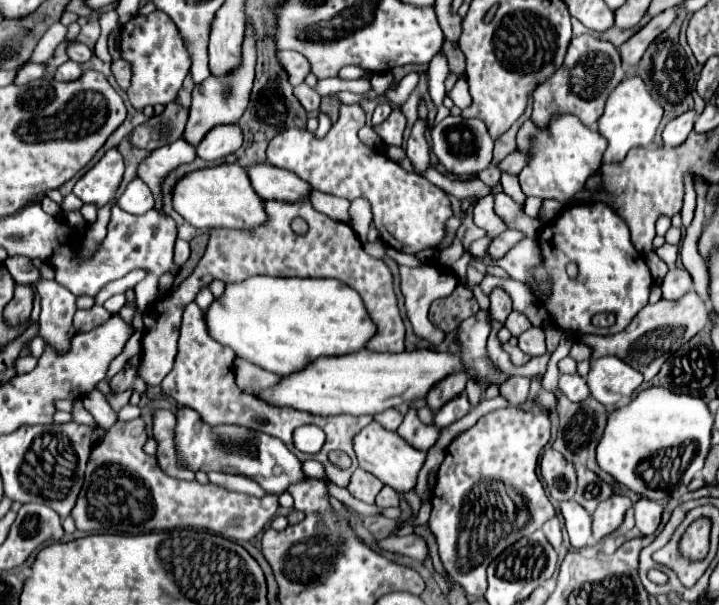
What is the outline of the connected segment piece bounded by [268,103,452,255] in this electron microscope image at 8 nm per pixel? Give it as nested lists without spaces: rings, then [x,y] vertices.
[[[358,103],[340,105],[340,117],[324,139],[316,139],[306,129],[288,129],[268,145],[268,163],[296,173],[314,189],[344,197],[366,197],[372,203],[374,225],[380,239],[402,253],[418,253],[432,249],[444,239],[444,223],[452,217],[452,207],[446,193],[416,173],[406,173],[398,163],[384,157],[358,139],[358,129],[364,127],[364,109]]]

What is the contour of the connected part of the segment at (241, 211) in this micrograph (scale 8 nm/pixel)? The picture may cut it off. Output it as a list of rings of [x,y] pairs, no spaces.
[[[236,163],[198,169],[178,179],[172,191],[172,207],[194,227],[256,227],[266,219],[264,203],[256,191],[252,191],[246,169]]]

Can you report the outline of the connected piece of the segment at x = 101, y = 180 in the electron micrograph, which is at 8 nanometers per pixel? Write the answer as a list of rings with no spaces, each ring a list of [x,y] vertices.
[[[114,147],[106,151],[104,157],[86,175],[78,179],[72,193],[78,199],[82,199],[82,203],[92,203],[100,209],[114,199],[122,183],[122,175],[124,175],[124,161],[120,151]]]

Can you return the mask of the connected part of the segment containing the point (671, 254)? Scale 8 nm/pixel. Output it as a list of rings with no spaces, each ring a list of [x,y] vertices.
[[[664,245],[664,247],[656,247],[656,253],[658,257],[662,257],[662,261],[672,267],[676,263],[676,257],[678,257],[678,247],[676,245]]]

